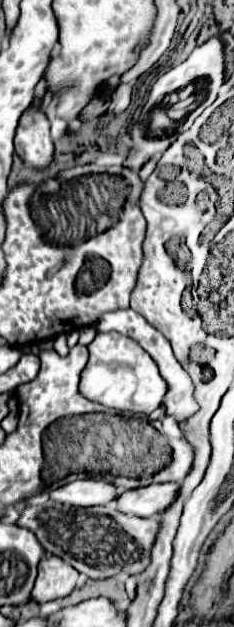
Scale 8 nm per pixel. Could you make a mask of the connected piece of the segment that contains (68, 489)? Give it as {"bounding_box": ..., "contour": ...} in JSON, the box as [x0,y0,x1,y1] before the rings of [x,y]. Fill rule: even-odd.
{"bounding_box":[48,479,118,507],"contour":[[[76,479],[50,491],[48,497],[72,507],[94,507],[110,505],[118,497],[118,491],[102,479]]]}

